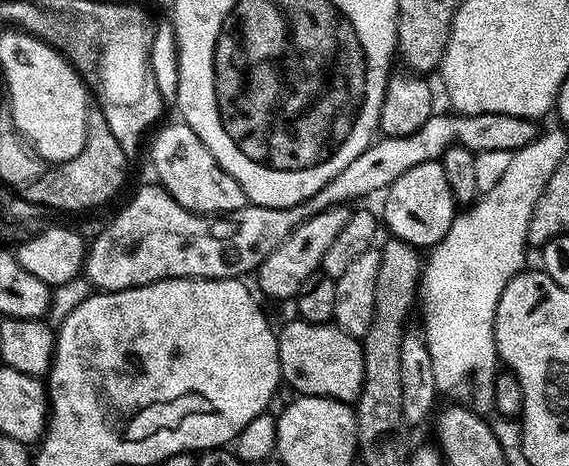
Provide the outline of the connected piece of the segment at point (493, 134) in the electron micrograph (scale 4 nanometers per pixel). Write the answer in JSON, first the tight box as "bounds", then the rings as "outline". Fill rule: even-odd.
{"bounds":[83,112,538,293],"outline":[[[437,112],[414,135],[402,135],[401,137],[381,136],[373,140],[354,163],[346,163],[326,187],[314,191],[310,199],[306,199],[302,204],[285,209],[275,209],[274,207],[262,207],[261,205],[246,204],[238,211],[233,213],[221,213],[219,215],[209,215],[206,213],[191,213],[182,208],[182,206],[165,191],[164,186],[159,183],[153,185],[144,185],[128,201],[128,206],[97,235],[86,249],[84,259],[83,276],[87,277],[92,284],[93,290],[103,291],[105,293],[117,293],[123,289],[133,289],[149,285],[155,281],[169,281],[175,277],[234,277],[244,279],[255,274],[260,264],[282,243],[288,236],[293,233],[300,224],[322,211],[332,209],[335,205],[348,205],[356,203],[359,197],[368,197],[371,193],[379,194],[381,191],[387,191],[391,185],[410,167],[418,167],[418,163],[430,163],[439,161],[441,155],[450,148],[451,145],[461,145],[470,150],[471,153],[485,153],[486,151],[506,151],[507,153],[516,153],[526,143],[530,143],[538,136],[537,122],[530,117],[515,117],[505,113],[465,113],[457,115],[455,112],[448,113]]]}

